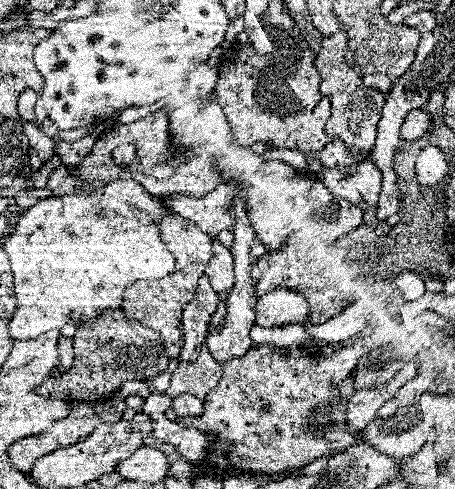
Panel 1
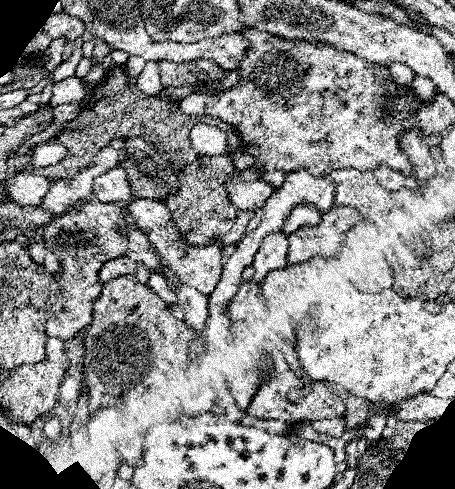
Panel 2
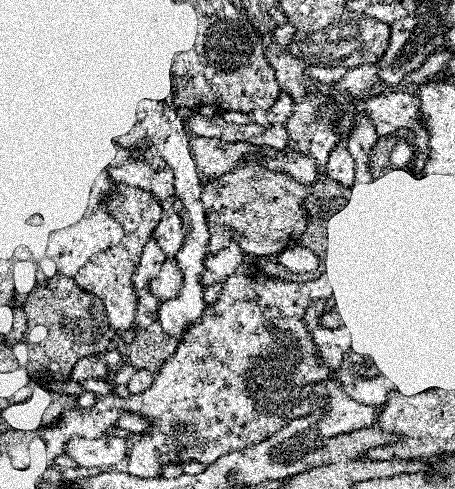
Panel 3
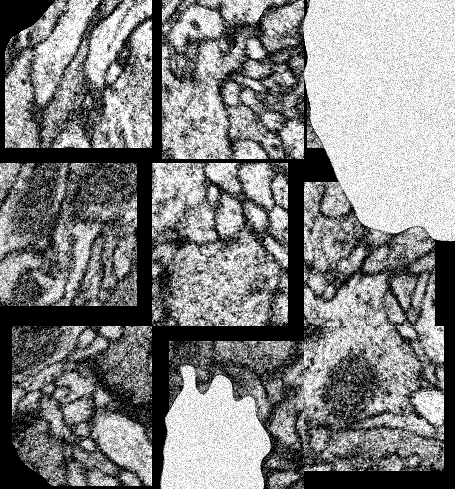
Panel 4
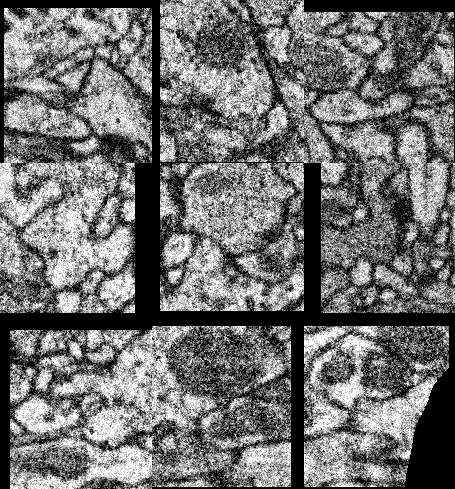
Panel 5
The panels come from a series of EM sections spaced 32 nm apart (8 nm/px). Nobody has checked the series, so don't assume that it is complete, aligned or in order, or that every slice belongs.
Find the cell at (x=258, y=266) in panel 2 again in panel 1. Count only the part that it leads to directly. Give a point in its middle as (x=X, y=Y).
(x=221, y=274)

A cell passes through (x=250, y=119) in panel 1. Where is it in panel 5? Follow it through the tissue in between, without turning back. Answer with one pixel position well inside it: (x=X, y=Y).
(x=197, y=52)

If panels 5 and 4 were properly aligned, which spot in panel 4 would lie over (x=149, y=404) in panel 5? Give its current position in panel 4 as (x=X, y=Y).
(x=139, y=96)

